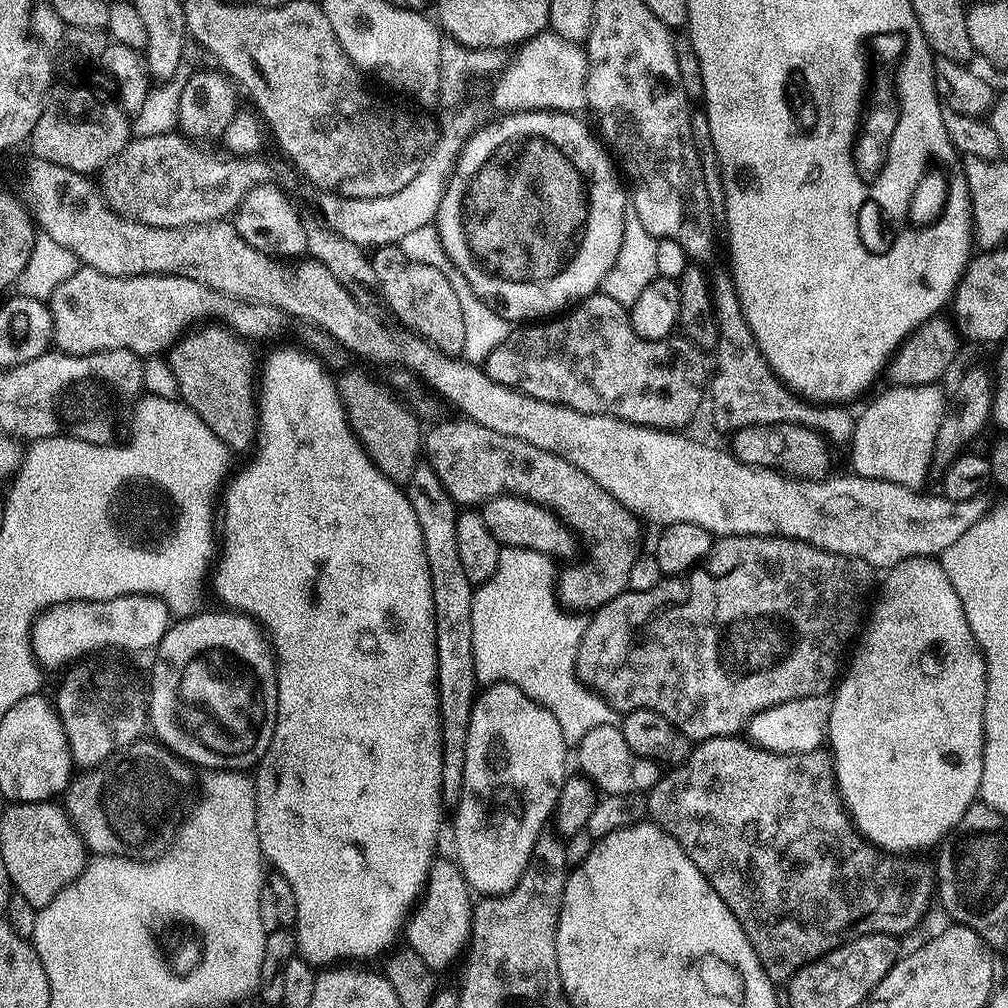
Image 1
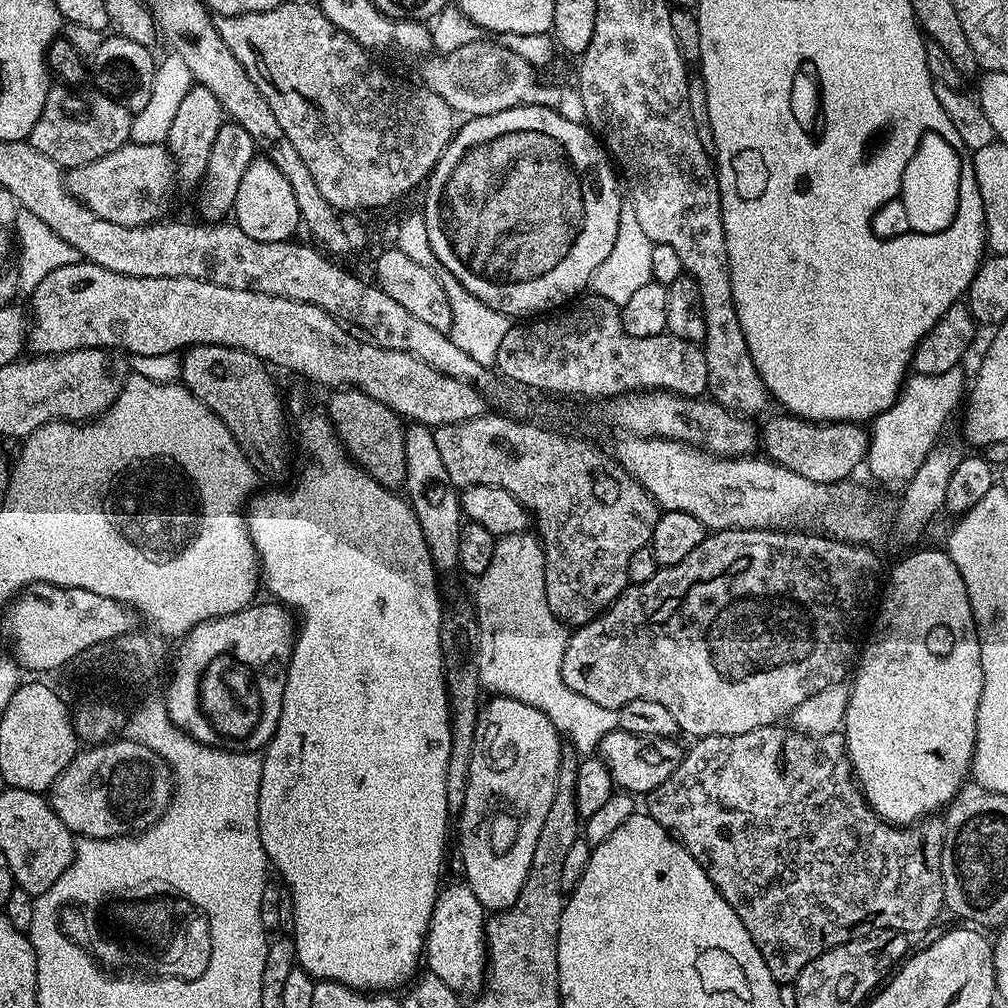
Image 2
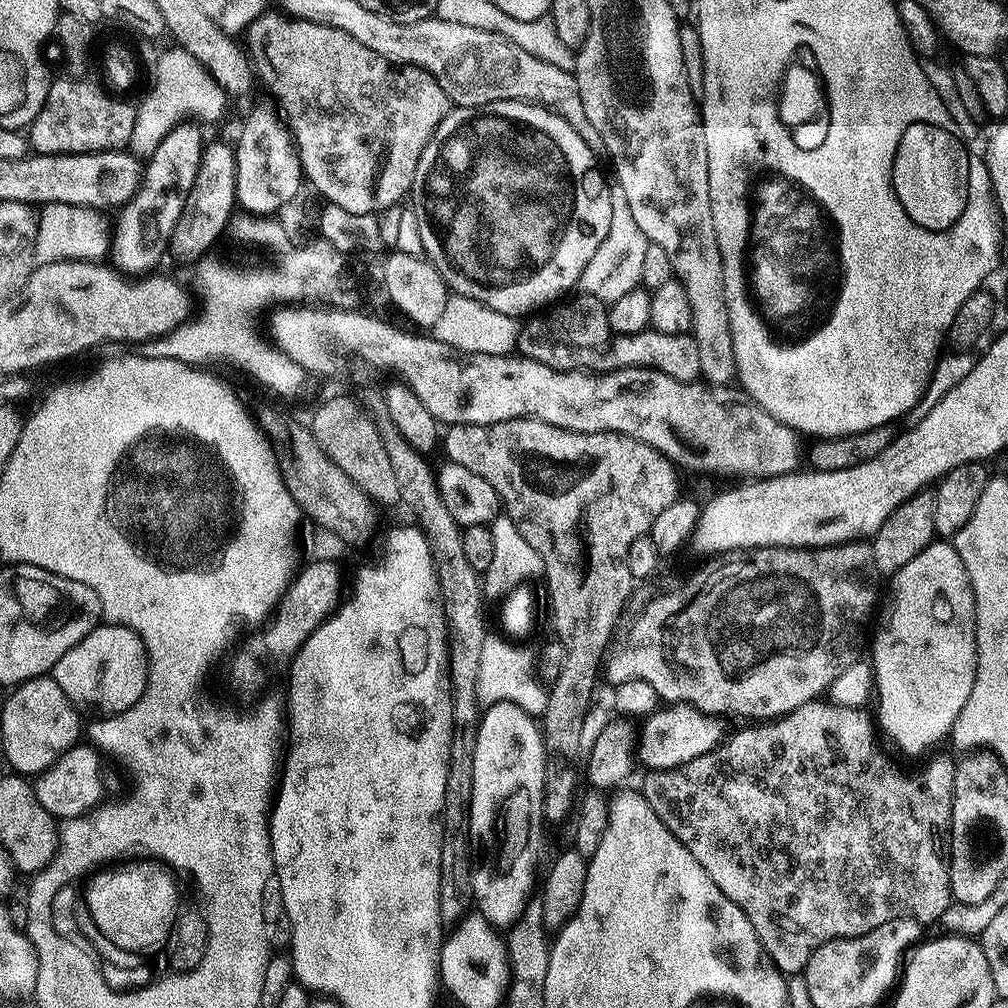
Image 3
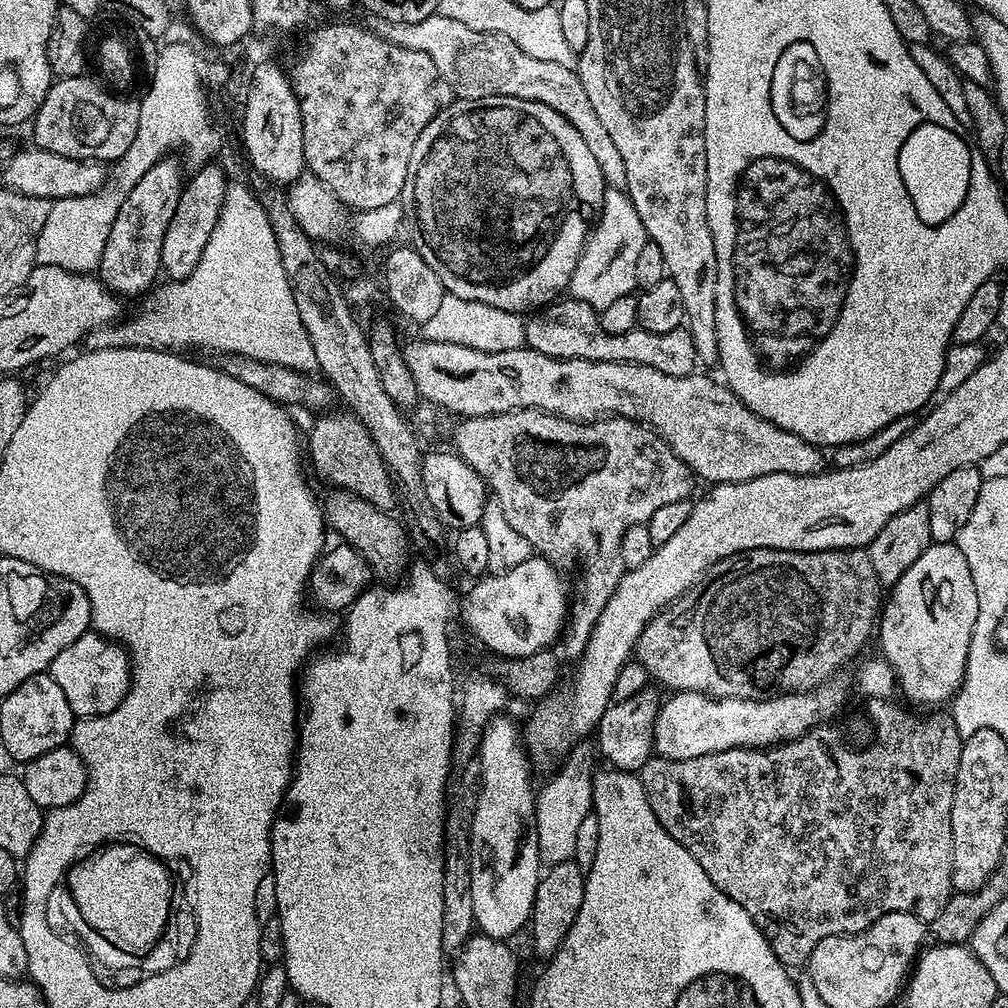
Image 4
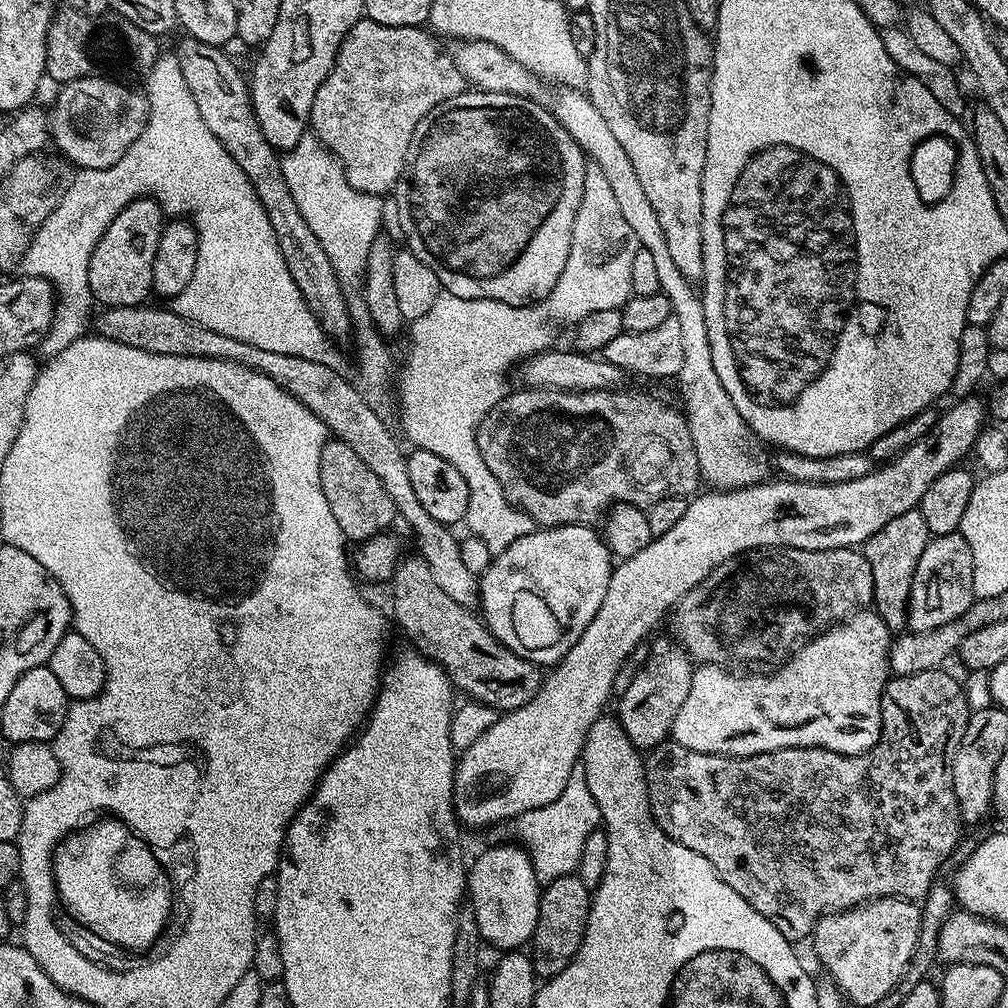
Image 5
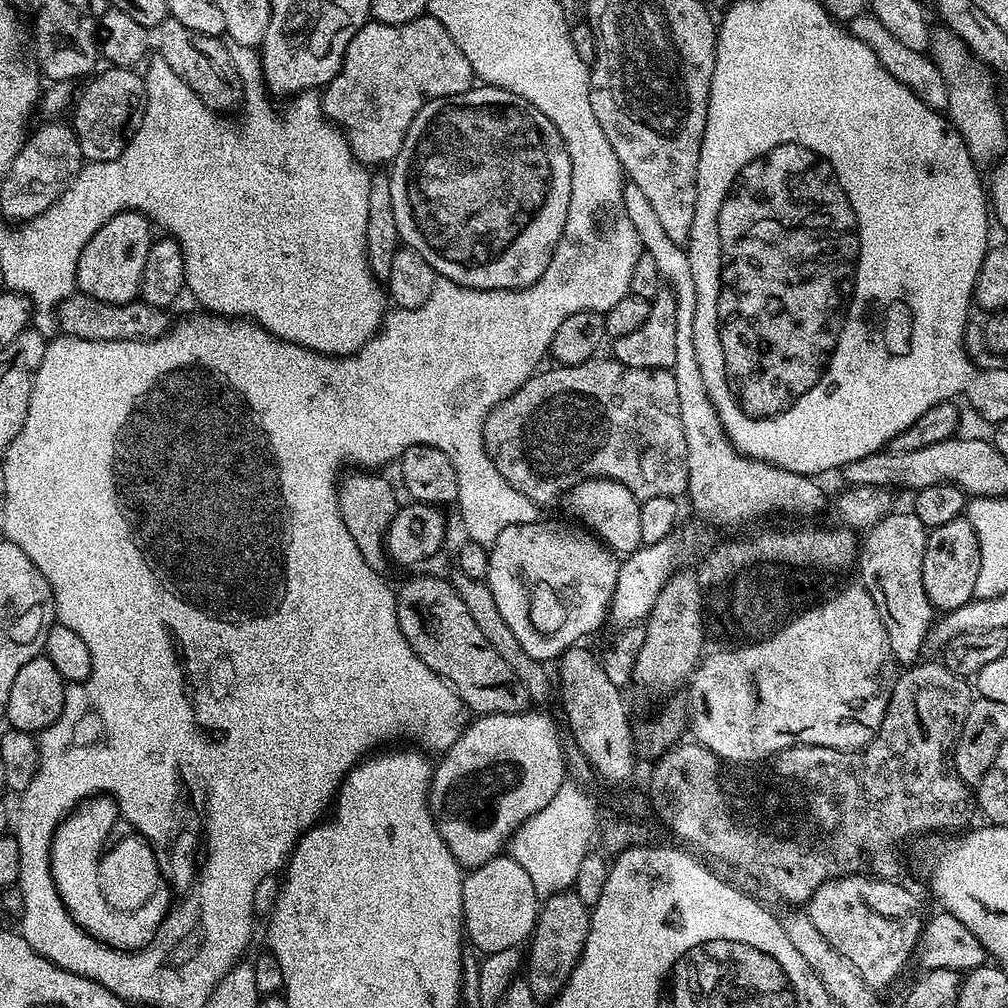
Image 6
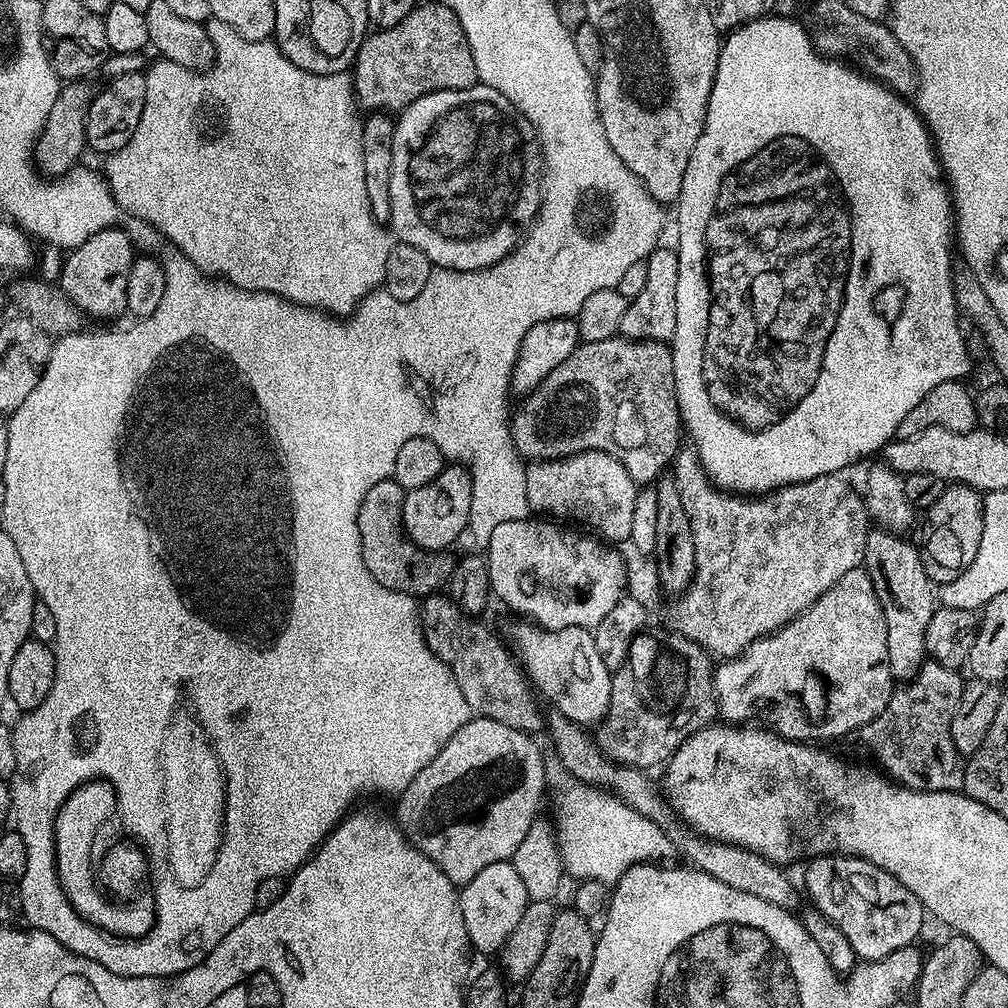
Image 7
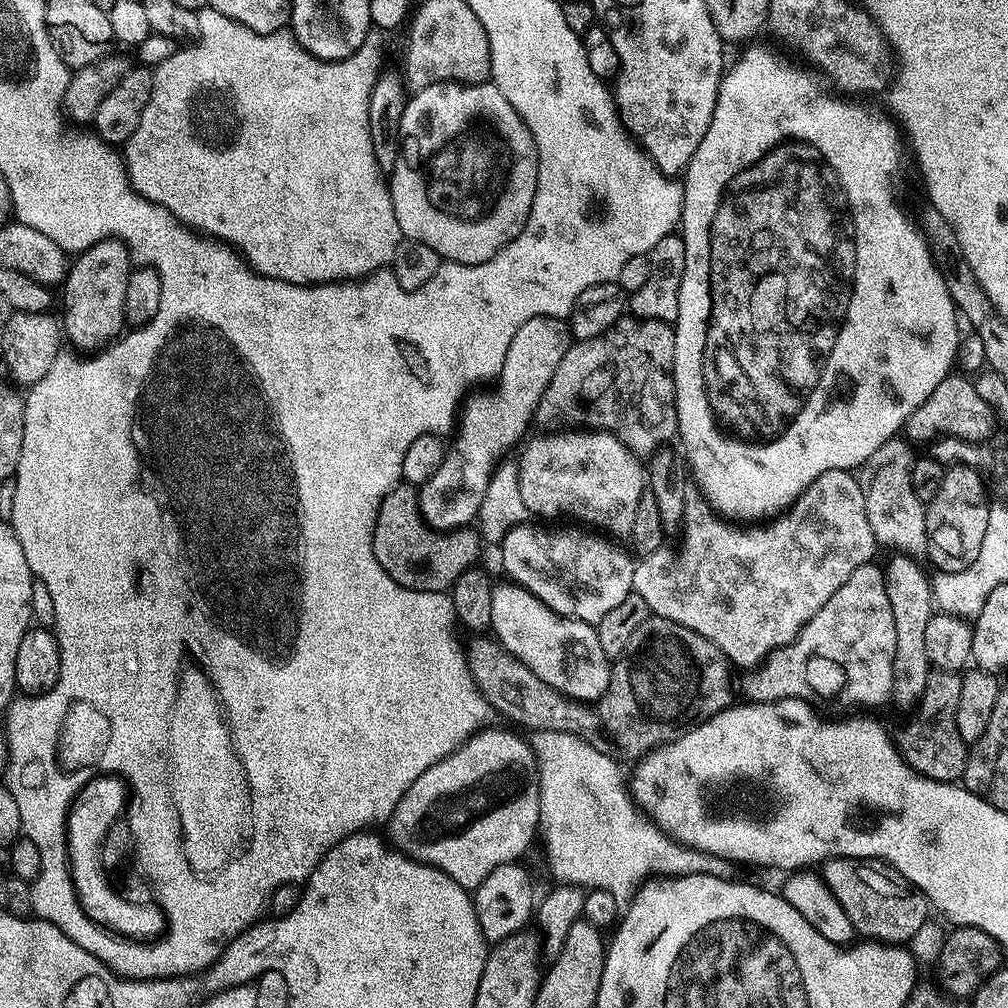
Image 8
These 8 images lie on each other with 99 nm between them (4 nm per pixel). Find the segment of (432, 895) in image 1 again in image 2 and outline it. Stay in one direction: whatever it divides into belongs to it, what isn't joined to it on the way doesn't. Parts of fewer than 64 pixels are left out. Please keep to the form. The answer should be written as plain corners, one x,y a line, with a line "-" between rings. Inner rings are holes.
445,883
436,893
436,905
432,911
432,924
424,937
423,955
427,971
438,974
446,986
463,990
479,989
486,979
486,941
484,926
486,910
467,883

